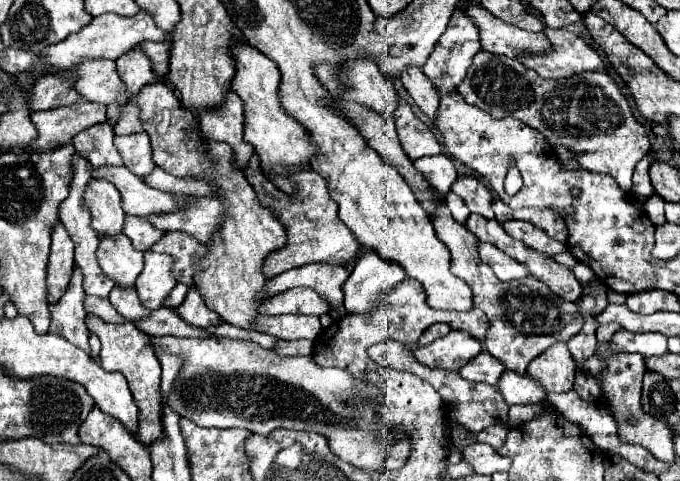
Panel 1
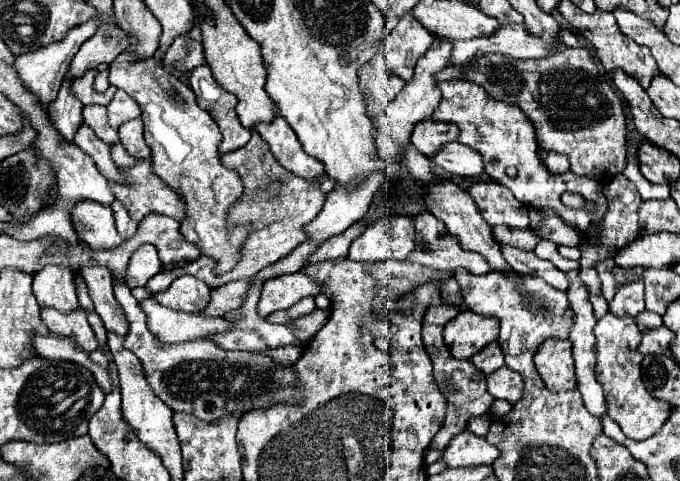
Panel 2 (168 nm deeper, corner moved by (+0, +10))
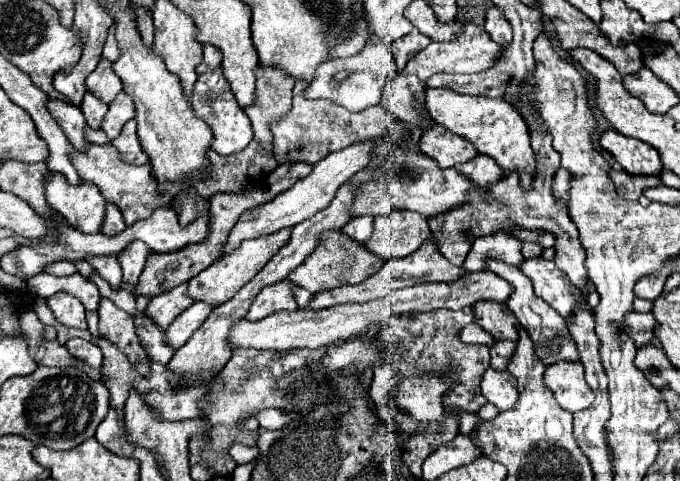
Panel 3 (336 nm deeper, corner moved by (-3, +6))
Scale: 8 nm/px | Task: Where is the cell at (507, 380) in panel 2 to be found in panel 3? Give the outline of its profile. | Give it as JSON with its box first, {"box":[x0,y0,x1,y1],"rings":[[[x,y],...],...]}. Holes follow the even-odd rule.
{"box":[481,368,519,410],"rings":[[[487,368],[487,372],[483,374],[483,380],[481,380],[481,392],[499,410],[509,410],[519,400],[515,376],[507,370],[497,372],[493,368]]]}

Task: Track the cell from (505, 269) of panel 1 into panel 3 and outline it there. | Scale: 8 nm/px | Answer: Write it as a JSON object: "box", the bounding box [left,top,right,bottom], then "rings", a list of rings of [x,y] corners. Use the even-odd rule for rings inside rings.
{"box":[309,240,465,310],"rings":[[[425,240],[415,254],[409,254],[407,258],[399,258],[399,260],[391,260],[385,262],[383,268],[379,272],[375,272],[371,278],[367,278],[367,282],[359,284],[359,286],[343,286],[343,288],[335,288],[335,290],[327,290],[323,294],[315,294],[309,308],[321,310],[321,308],[331,308],[331,306],[339,306],[343,302],[369,302],[375,298],[383,298],[387,296],[391,290],[399,290],[399,288],[407,288],[407,286],[415,286],[419,282],[455,282],[457,278],[465,276],[465,268],[463,266],[451,266],[447,258],[443,258],[435,246],[435,242]]]}

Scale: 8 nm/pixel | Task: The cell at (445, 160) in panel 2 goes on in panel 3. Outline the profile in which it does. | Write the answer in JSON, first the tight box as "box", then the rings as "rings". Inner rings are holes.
{"box":[455,154,503,186],"rings":[[[477,154],[469,162],[457,164],[455,170],[461,172],[469,182],[473,182],[477,186],[497,182],[501,178],[501,174],[503,174],[503,170],[499,170],[497,162],[491,160],[491,156],[483,156],[483,154]]]}

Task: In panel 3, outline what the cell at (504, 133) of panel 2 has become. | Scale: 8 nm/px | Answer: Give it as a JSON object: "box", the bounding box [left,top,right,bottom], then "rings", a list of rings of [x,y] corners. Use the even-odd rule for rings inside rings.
{"box":[425,88,535,190],"rings":[[[427,88],[425,106],[437,124],[445,126],[453,134],[467,138],[481,154],[491,156],[505,172],[517,172],[519,186],[523,190],[533,188],[535,156],[529,144],[529,128],[523,116],[513,106],[509,106],[509,102],[503,98],[457,94],[449,88]]]}

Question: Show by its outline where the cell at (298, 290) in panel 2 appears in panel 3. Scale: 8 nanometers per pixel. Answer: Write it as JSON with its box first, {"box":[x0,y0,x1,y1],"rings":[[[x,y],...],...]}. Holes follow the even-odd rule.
{"box":[247,280,297,320],"rings":[[[283,280],[279,284],[263,288],[259,292],[259,296],[253,300],[253,304],[247,312],[247,320],[261,320],[279,310],[297,310],[291,280]]]}

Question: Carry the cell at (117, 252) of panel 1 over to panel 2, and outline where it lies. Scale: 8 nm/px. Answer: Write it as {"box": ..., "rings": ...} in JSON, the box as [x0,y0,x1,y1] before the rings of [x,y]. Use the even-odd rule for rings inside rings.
{"box":[70,202,122,250],"rings":[[[76,202],[70,210],[70,220],[80,222],[84,242],[94,250],[108,250],[122,244],[122,238],[116,234],[110,206],[100,206],[98,202]]]}

